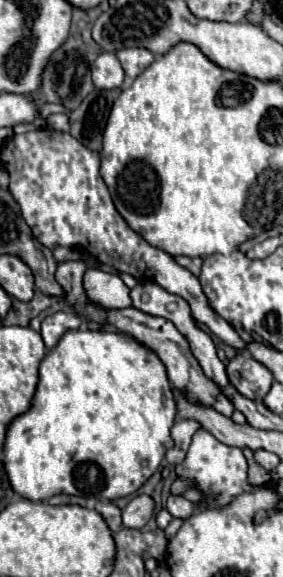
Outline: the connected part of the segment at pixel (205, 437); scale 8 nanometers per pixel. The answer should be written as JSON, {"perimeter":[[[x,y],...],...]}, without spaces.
{"perimeter":[[[198,430],[192,436],[192,444],[188,448],[186,460],[176,466],[176,474],[178,476],[182,476],[182,478],[194,478],[200,490],[218,494],[218,498],[216,498],[216,502],[212,502],[212,506],[224,506],[236,494],[242,494],[242,492],[252,490],[252,486],[246,480],[246,470],[248,470],[248,464],[246,464],[246,458],[244,458],[242,450],[218,442],[206,430]]]}

